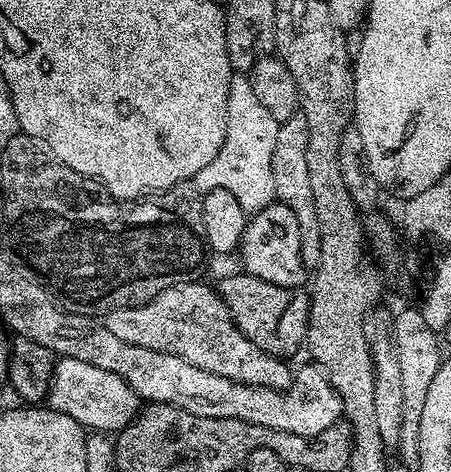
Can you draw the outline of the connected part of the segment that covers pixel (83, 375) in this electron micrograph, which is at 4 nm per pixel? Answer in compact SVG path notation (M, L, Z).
M61 357L52 372L52 386L46 398L47 408L68 415L85 430L115 435L128 426L141 412L142 401L116 373L102 371L82 359Z

